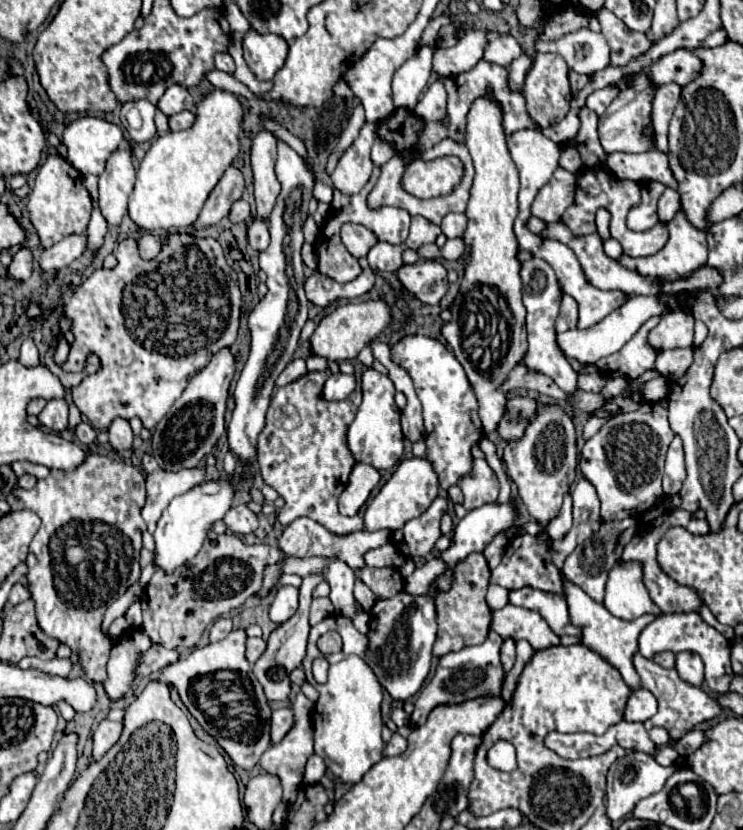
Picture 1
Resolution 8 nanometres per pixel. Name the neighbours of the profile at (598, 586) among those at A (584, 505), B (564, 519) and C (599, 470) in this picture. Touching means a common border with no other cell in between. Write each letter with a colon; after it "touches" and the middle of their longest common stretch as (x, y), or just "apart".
A: touches (579, 543)
B: apart
C: touches (622, 519)

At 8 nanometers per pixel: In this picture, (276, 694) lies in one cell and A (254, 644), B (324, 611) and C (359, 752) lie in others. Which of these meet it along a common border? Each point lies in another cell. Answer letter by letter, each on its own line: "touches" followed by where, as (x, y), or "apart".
A: touches (261, 654)
B: touches (309, 613)
C: touches (306, 645)

